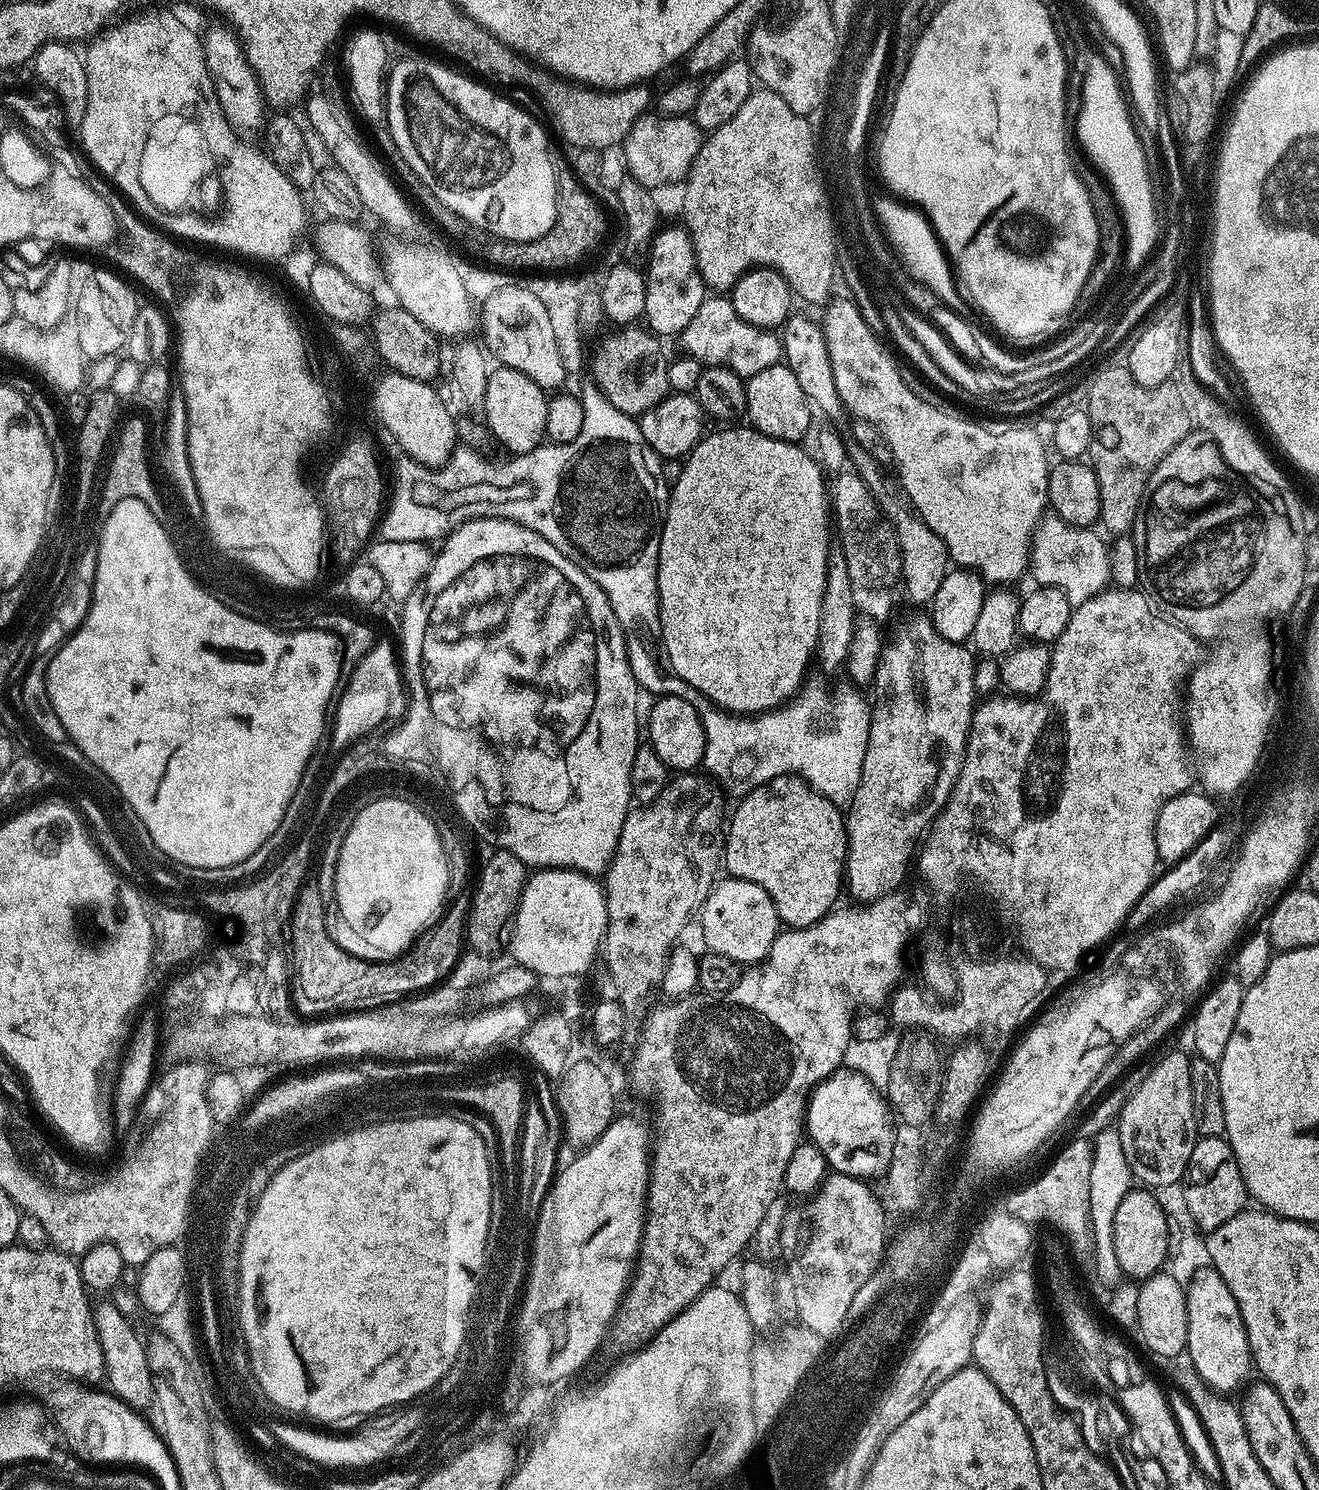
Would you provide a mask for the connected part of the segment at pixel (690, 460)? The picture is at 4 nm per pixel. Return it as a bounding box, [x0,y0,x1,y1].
[658,426,830,714]

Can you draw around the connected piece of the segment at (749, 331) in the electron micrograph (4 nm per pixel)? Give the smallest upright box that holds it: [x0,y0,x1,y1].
[678,294,782,378]

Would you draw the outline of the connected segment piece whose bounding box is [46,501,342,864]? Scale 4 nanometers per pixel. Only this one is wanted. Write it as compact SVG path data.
M125 502L118 505L116 512L111 512L107 526L100 528L96 578L89 612L80 627L53 652L46 670L46 690L50 694L50 706L54 706L54 714L58 714L58 722L62 722L70 744L110 778L142 823L152 828L156 844L160 844L164 852L172 852L176 860L188 860L188 864L232 864L232 860L248 856L252 848L259 848L266 842L270 826L284 809L286 794L292 792L290 782L305 768L302 761L308 747L316 744L316 735L322 731L320 723L329 719L333 693L336 692L336 683L340 681L341 659L340 637L333 632L314 627L300 631L281 630L270 623L252 620L234 609L225 608L222 602L204 594L198 586L194 586L194 578L190 574L182 574L176 548L165 527L158 524L142 503Z

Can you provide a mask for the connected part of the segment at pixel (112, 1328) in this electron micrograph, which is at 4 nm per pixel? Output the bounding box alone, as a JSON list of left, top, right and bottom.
[91,1298,154,1410]

